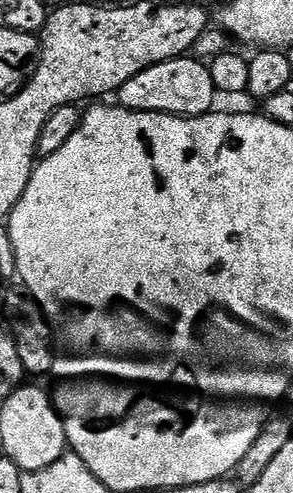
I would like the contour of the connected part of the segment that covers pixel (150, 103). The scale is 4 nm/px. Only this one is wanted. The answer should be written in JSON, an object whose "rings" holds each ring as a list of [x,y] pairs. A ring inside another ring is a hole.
{"rings":[[[192,55],[175,57],[169,61],[151,65],[150,68],[134,75],[134,79],[127,81],[118,91],[119,104],[125,109],[133,109],[139,113],[172,113],[176,117],[201,117],[203,113],[213,112],[215,105],[212,104],[216,100],[218,100],[218,94],[214,87],[214,79],[210,79],[207,64]]]}

